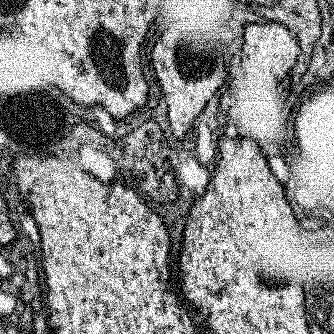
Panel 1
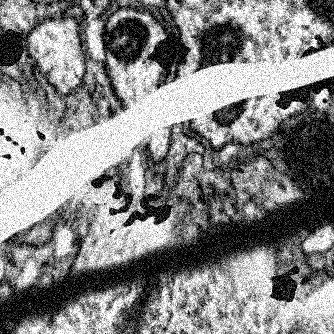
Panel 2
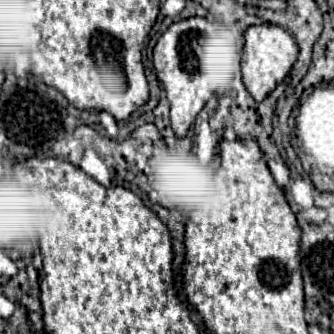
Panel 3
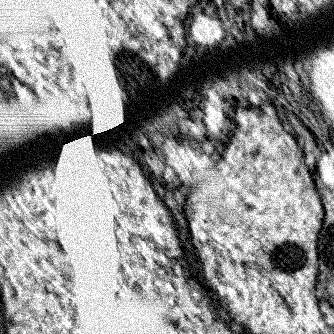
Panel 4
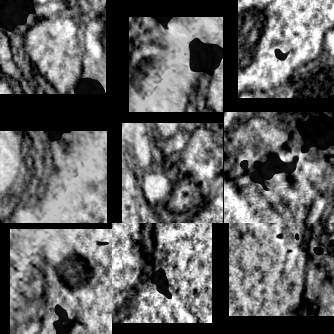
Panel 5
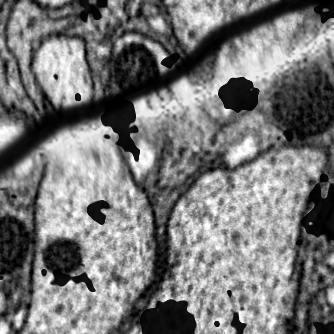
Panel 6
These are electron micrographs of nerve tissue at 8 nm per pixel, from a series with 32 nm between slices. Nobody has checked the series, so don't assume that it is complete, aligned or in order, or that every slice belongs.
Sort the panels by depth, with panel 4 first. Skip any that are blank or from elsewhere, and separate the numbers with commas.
4, 2, 5, 3, 6, 1

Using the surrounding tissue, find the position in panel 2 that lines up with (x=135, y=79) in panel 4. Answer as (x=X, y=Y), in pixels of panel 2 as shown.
(x=223, y=45)

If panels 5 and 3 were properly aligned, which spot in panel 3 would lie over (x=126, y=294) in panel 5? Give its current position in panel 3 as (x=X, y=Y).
(x=202, y=315)

